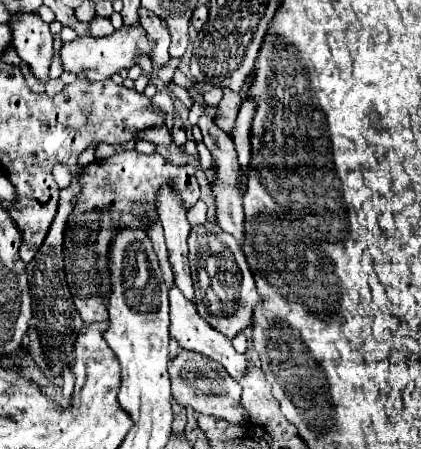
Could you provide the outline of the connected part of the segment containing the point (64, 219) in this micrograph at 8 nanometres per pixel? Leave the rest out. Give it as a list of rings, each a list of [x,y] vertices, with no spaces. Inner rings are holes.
[[[74,174],[72,182],[68,188],[60,190],[60,204],[58,204],[58,212],[52,220],[50,232],[44,240],[44,244],[40,246],[40,250],[36,252],[36,256],[32,258],[30,264],[26,264],[26,274],[28,274],[28,288],[30,288],[30,296],[32,296],[32,310],[34,316],[30,320],[30,326],[36,328],[40,344],[44,348],[46,362],[50,364],[52,376],[60,376],[66,364],[72,364],[70,352],[74,352],[74,342],[76,336],[80,332],[80,328],[84,328],[84,322],[80,318],[80,314],[74,308],[74,300],[66,282],[66,274],[64,274],[64,232],[68,226],[68,216],[74,210],[74,200],[82,190],[82,176]],[[54,354],[58,354],[54,358]]]

